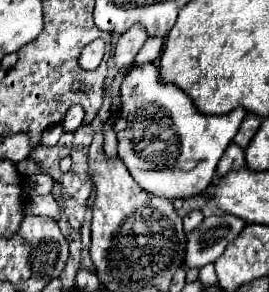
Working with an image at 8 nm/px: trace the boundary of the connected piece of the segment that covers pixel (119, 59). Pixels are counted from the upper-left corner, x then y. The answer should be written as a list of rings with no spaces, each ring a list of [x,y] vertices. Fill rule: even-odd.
[[[143,26],[129,28],[115,44],[113,66],[115,68],[129,68],[133,64],[133,58],[137,56],[141,46],[145,44],[145,40],[147,40],[147,32],[143,30]]]

